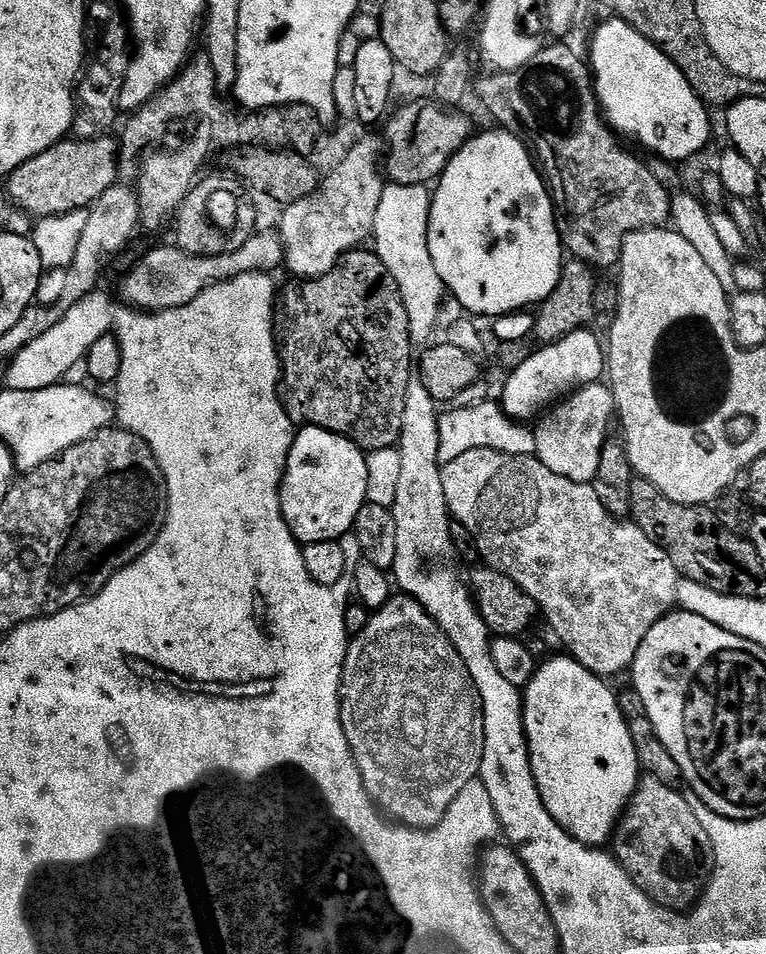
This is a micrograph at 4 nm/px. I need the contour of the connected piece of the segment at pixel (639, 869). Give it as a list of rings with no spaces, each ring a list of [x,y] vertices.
[[[645,775],[641,779],[632,801],[628,803],[624,815],[620,817],[620,823],[616,826],[614,859],[630,877],[633,885],[639,891],[645,892],[649,900],[655,900],[659,907],[688,910],[703,896],[708,886],[708,880],[712,876],[714,849],[712,838],[704,828],[701,813],[696,808],[692,809],[693,801],[687,795],[684,797],[676,791],[680,790],[666,782],[658,782],[658,778],[653,776]]]

